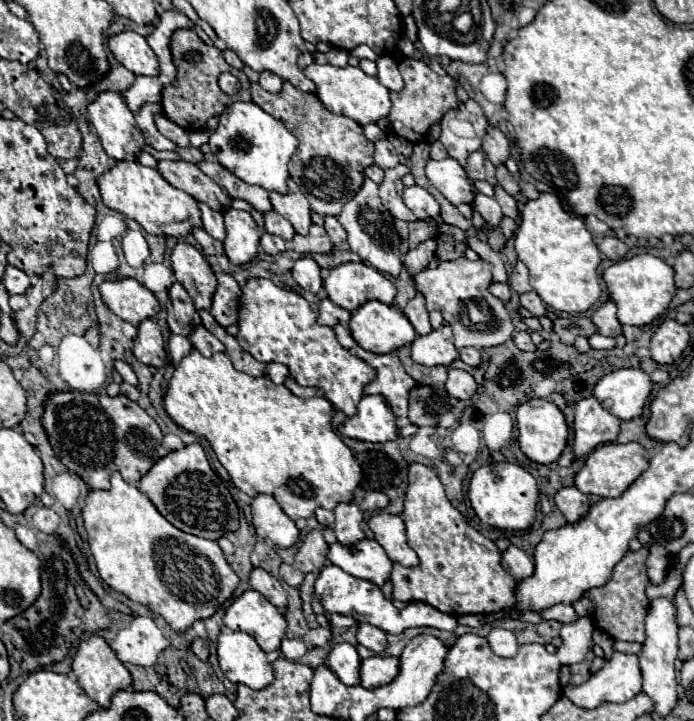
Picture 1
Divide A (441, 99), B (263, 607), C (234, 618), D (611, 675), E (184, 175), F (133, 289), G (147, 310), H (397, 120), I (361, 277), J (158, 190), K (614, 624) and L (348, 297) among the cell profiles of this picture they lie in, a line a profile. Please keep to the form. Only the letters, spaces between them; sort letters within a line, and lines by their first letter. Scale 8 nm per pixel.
A H
B C
D
E
F G
I L
J
K

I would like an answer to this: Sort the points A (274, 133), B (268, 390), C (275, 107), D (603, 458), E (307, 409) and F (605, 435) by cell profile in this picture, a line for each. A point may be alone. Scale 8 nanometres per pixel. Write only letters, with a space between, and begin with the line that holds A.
A
B E
C
D
F

